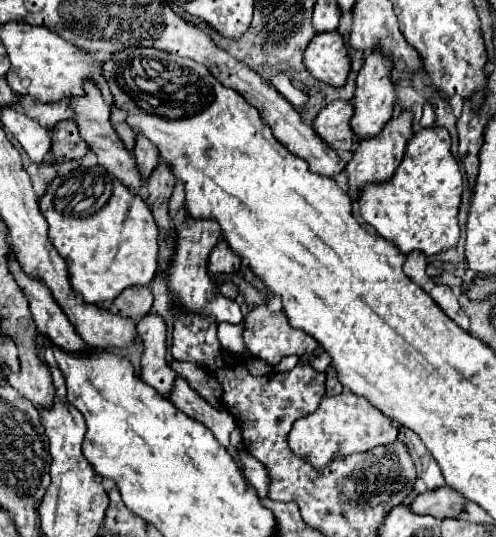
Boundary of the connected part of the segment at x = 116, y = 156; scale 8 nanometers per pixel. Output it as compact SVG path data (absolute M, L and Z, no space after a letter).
M86 81L86 83L84 83L84 95L80 95L80 97L70 97L68 101L70 101L72 109L74 109L74 121L78 123L78 131L80 131L80 135L82 135L82 139L86 139L90 151L96 153L98 165L106 167L106 171L110 171L114 177L118 177L124 185L132 187L134 191L140 191L142 185L144 185L144 181L142 181L142 177L140 177L138 171L136 171L136 161L134 161L134 157L126 151L126 147L124 147L122 141L118 139L116 131L112 129L112 125L110 125L110 105L104 101L104 97L102 97L100 89L96 87L96 83Z

